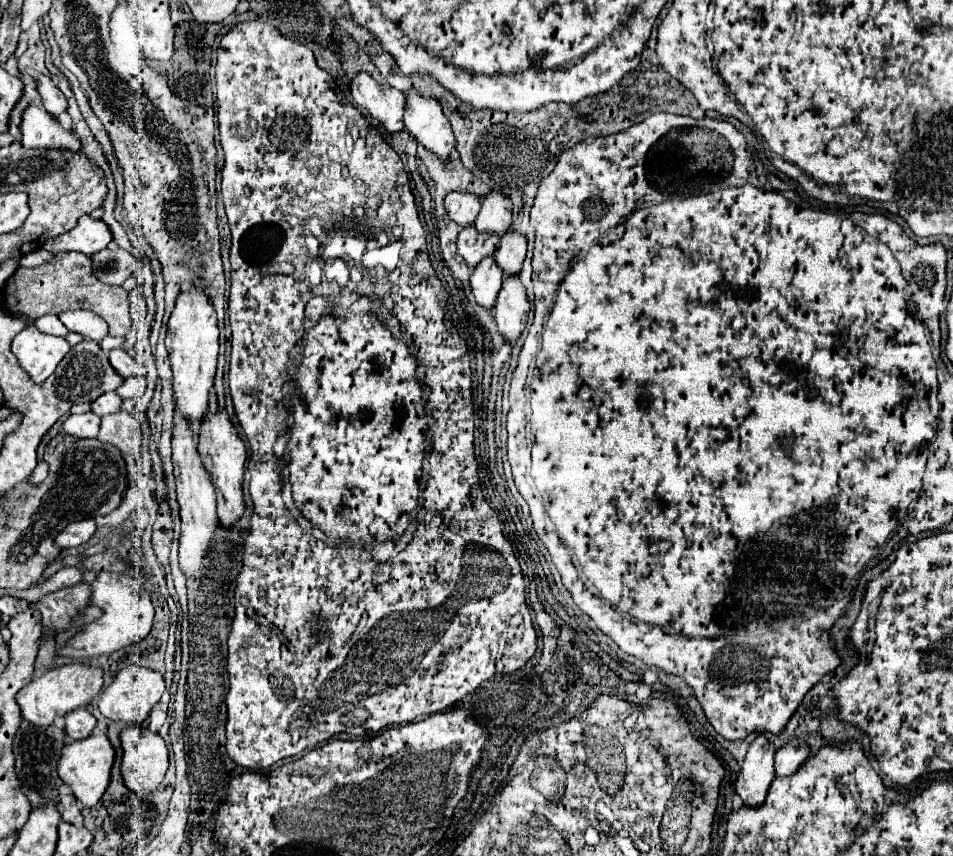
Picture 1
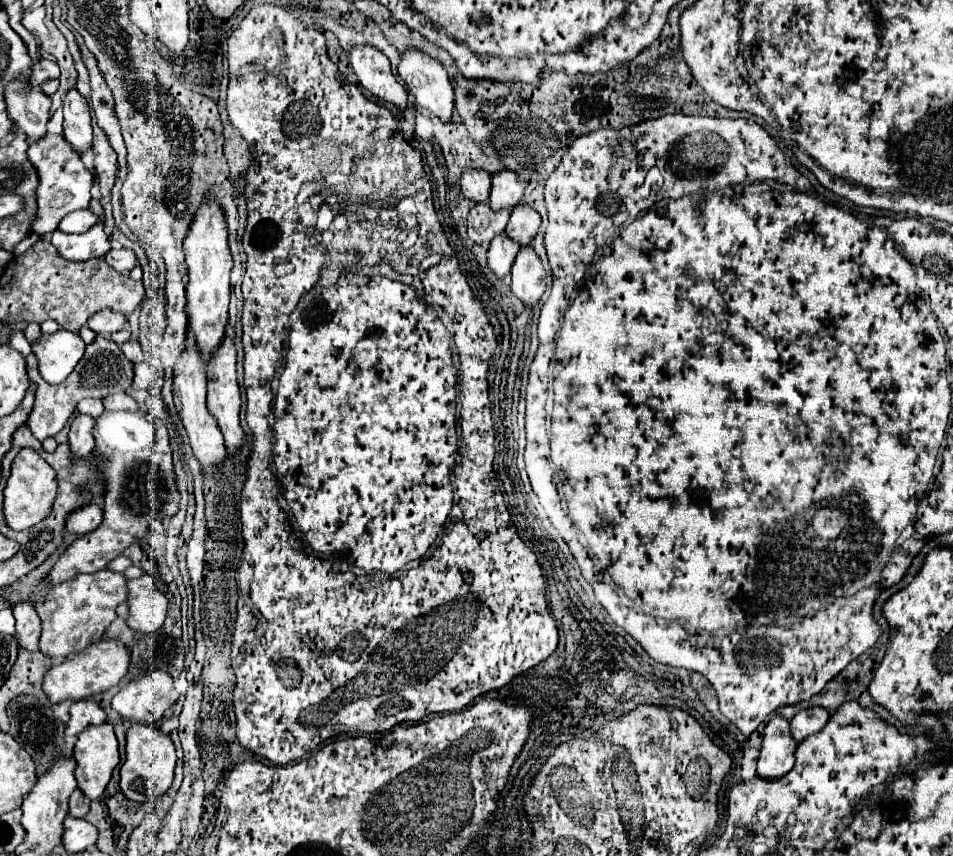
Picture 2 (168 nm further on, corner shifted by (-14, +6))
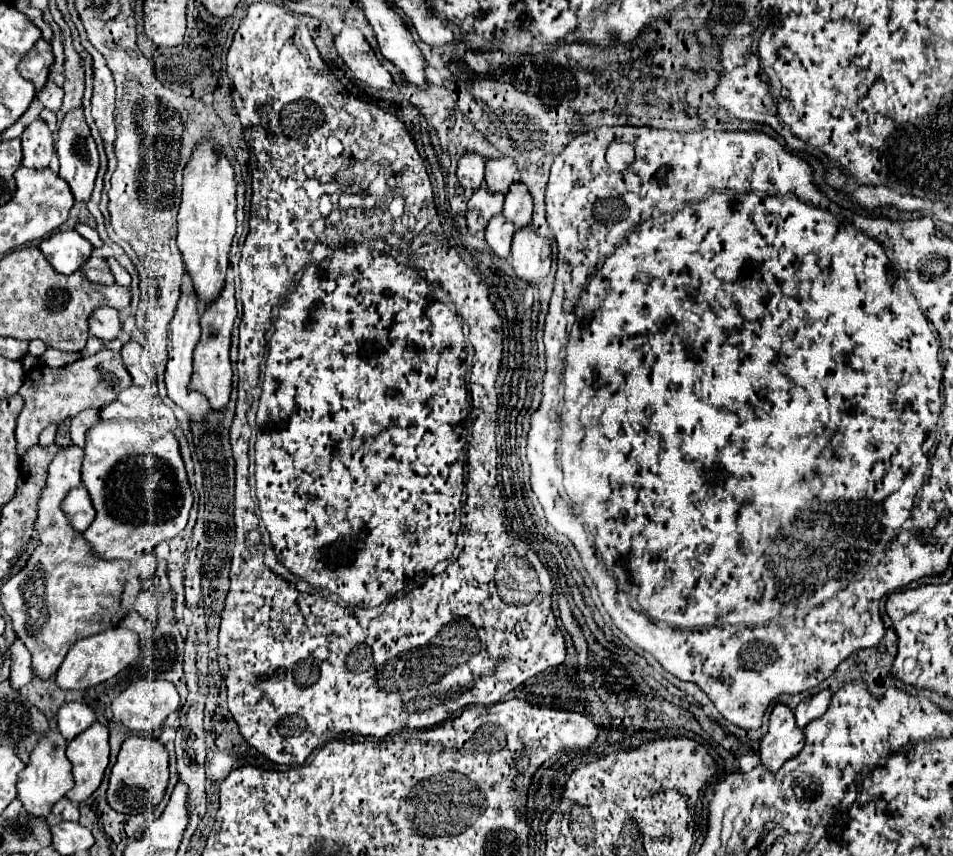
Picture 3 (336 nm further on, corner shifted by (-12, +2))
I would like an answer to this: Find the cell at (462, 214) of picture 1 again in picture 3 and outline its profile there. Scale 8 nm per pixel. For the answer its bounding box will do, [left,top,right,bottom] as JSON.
[458,155,484,191]

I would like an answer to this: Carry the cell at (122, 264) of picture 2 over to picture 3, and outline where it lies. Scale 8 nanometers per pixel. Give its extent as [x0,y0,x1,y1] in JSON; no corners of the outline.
[80,255,114,285]

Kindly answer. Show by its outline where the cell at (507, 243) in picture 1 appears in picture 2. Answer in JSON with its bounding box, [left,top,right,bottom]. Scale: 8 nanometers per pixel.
[506,203,540,245]

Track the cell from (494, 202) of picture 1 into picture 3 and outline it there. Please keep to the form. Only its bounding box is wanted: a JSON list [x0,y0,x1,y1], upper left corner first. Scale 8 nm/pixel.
[486,157,516,193]

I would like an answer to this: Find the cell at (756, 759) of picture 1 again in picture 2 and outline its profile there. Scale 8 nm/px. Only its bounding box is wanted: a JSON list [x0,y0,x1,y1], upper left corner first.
[758,715,796,779]

